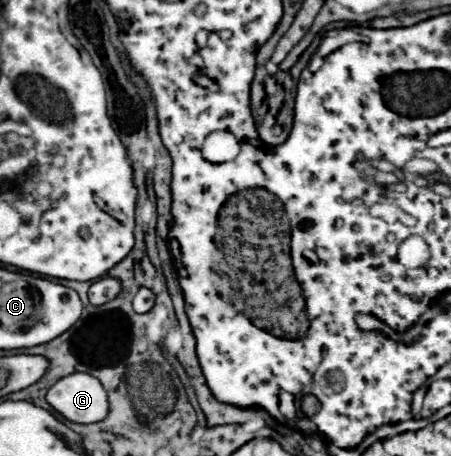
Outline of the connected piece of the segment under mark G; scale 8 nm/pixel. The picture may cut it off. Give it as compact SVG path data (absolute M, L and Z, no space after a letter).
M86 372L60 378L48 390L46 400L56 412L78 424L100 422L110 412L108 392L98 378Z

